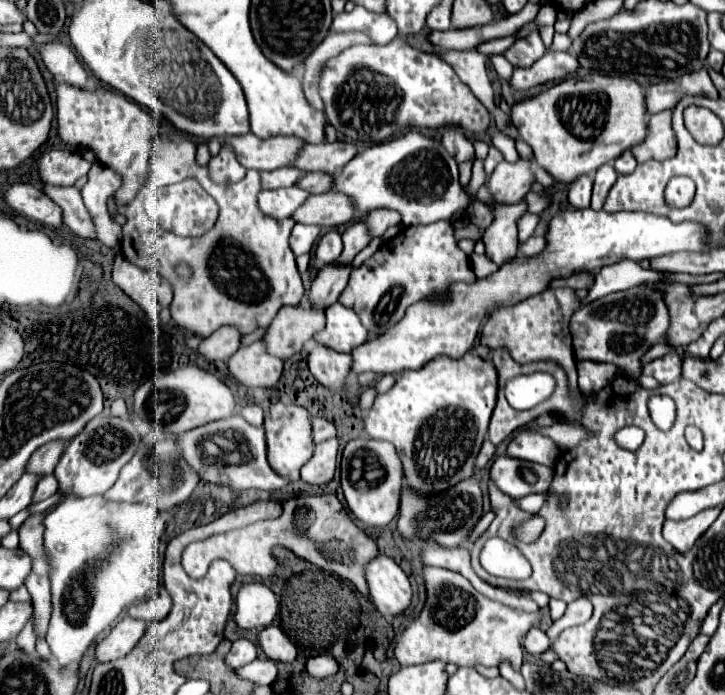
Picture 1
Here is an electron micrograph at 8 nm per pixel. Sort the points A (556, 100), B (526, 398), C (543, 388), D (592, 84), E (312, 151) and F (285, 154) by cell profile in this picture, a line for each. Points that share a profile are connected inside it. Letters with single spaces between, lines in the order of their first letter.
A D
B C
E
F

